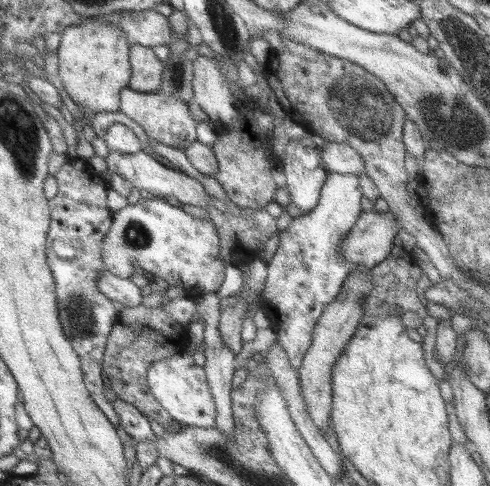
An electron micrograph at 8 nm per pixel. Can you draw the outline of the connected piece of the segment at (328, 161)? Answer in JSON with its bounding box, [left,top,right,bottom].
[320,141,363,175]

